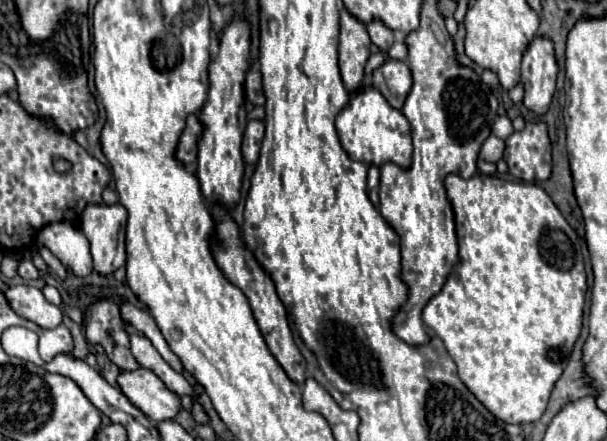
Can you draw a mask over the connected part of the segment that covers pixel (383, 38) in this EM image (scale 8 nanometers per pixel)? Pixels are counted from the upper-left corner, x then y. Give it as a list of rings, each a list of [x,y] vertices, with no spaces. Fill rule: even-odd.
[[[373,18],[371,22],[367,22],[367,32],[371,36],[371,42],[377,44],[383,52],[387,52],[393,44],[393,30],[387,28],[379,18]]]

